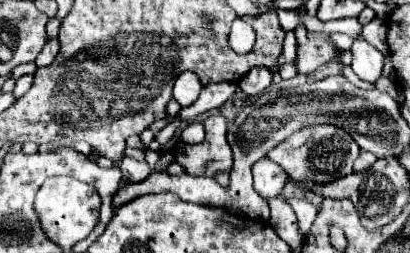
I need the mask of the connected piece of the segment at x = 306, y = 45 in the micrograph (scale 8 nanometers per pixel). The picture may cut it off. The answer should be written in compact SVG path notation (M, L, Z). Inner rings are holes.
M295 29L297 35L297 57L295 69L299 75L313 73L319 65L327 63L335 55L335 47L329 43L327 35L307 35L307 29Z

